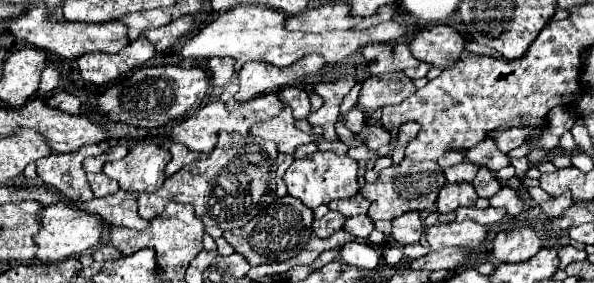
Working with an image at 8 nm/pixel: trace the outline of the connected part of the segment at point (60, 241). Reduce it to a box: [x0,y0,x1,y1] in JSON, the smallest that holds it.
[35,201,103,261]

